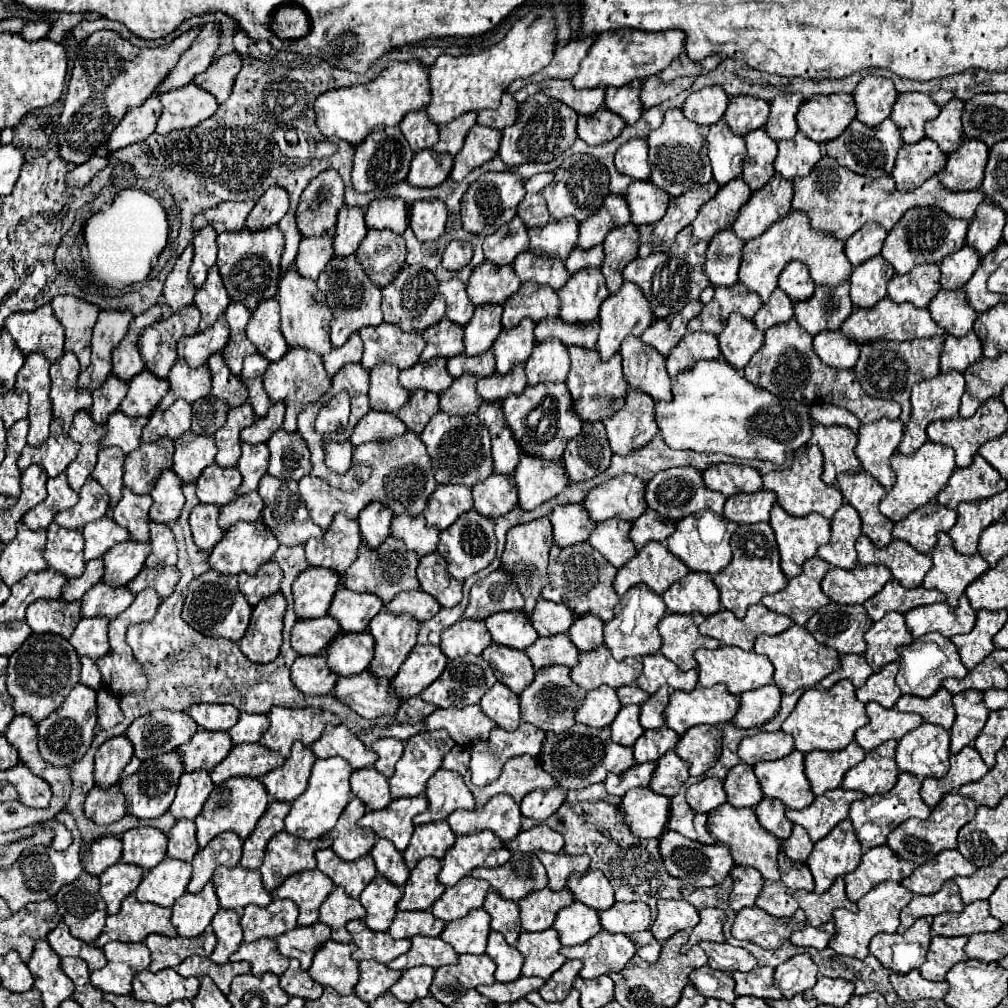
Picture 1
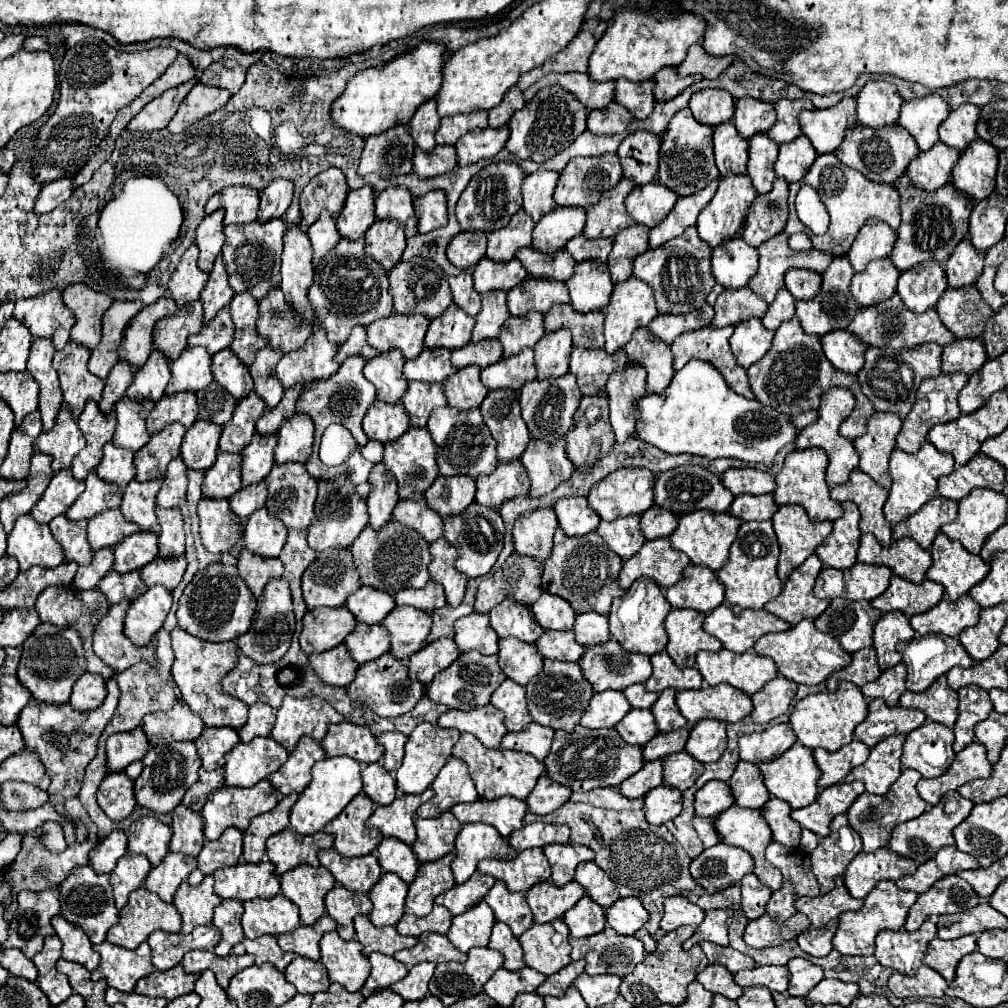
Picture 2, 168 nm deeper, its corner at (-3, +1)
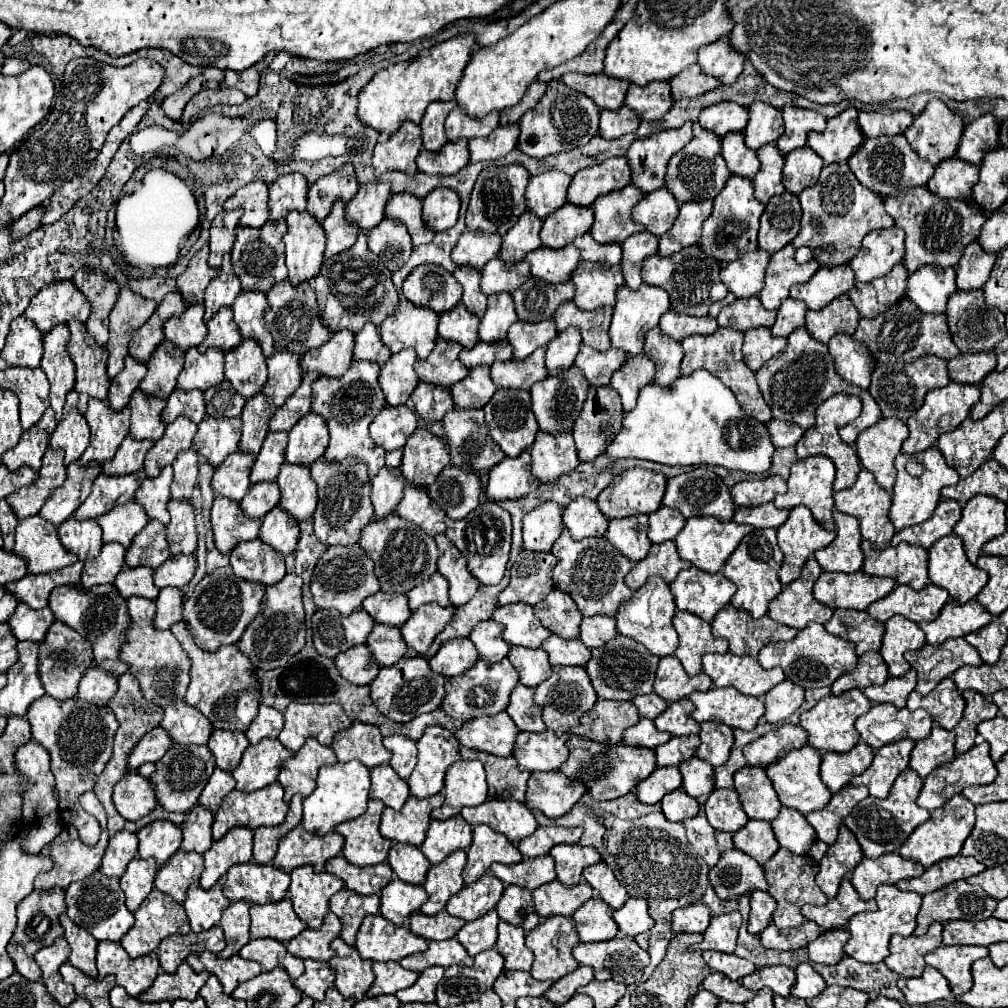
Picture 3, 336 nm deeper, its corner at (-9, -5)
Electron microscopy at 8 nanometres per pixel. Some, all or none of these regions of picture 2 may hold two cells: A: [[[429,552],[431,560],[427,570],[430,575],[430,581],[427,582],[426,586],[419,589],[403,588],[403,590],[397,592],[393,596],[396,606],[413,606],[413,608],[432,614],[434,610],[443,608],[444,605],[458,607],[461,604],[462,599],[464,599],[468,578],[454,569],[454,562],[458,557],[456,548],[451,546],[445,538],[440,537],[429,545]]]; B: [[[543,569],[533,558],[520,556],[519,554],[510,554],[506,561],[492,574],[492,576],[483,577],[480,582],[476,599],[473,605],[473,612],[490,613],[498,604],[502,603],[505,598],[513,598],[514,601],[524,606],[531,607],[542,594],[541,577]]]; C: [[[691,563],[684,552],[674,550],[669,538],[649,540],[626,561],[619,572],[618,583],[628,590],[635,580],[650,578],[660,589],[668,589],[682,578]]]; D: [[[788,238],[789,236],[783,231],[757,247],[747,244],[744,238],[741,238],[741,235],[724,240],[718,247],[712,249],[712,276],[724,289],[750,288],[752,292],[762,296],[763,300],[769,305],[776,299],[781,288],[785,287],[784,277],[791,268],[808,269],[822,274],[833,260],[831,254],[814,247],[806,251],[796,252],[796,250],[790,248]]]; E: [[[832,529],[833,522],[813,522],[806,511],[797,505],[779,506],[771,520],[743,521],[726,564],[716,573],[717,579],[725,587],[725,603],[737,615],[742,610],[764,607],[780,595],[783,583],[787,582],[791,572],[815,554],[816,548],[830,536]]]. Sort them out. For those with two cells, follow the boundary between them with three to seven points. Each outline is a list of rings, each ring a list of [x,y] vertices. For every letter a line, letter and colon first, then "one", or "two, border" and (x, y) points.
A: two, border (430, 579), (441, 585), (447, 604)
B: one
C: one
D: two, border (757, 247), (758, 267), (747, 280), (747, 286)
E: two, border (771, 520), (779, 546), (776, 573), (782, 583)

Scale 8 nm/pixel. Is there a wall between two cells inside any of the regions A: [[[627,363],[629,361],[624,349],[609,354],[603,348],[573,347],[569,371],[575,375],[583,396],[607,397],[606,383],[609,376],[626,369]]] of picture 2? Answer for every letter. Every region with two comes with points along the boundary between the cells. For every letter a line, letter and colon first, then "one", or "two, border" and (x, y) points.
A: one

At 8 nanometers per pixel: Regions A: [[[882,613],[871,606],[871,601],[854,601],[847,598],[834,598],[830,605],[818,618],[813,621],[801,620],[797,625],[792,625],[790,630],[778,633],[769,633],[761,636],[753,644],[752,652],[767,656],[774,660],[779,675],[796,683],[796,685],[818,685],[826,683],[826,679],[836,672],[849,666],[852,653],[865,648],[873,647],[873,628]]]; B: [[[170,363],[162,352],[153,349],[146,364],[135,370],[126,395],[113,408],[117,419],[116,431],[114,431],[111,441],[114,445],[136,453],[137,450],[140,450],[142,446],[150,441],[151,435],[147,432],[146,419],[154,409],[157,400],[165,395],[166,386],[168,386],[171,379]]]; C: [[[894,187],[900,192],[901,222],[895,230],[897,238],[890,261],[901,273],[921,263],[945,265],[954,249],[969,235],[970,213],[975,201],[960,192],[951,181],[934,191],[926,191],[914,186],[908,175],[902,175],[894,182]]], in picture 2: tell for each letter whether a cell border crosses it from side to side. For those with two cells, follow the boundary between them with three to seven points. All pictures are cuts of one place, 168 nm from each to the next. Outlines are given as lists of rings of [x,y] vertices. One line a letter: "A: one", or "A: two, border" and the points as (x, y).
A: two, border (813, 620), (814, 625), (818, 629), (823, 633), (828, 633), (851, 655)
B: two, border (125, 396), (135, 401), (150, 399), (155, 402)
C: one

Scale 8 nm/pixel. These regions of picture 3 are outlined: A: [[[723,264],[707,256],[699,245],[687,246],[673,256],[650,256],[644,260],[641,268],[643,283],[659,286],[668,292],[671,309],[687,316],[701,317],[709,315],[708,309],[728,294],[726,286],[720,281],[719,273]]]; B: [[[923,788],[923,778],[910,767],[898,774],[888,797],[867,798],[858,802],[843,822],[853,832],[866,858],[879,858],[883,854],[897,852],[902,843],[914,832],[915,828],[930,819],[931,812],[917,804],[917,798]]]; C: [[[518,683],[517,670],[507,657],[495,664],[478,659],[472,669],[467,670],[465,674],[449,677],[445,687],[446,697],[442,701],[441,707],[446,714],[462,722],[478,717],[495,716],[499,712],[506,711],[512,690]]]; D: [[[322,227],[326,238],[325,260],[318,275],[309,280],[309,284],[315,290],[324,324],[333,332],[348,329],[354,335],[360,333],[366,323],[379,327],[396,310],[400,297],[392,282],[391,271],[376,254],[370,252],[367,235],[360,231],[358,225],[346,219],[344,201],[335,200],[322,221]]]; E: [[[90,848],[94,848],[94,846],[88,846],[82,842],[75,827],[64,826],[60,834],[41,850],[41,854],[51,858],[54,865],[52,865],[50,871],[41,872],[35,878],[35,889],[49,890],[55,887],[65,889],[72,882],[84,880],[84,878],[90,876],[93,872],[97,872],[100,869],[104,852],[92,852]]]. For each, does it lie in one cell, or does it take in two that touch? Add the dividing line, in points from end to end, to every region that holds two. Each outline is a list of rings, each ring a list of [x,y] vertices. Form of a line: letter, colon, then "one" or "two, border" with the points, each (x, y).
A: one
B: one
C: one
D: two, border (360, 231), (355, 242), (350, 247), (325, 259)
E: one

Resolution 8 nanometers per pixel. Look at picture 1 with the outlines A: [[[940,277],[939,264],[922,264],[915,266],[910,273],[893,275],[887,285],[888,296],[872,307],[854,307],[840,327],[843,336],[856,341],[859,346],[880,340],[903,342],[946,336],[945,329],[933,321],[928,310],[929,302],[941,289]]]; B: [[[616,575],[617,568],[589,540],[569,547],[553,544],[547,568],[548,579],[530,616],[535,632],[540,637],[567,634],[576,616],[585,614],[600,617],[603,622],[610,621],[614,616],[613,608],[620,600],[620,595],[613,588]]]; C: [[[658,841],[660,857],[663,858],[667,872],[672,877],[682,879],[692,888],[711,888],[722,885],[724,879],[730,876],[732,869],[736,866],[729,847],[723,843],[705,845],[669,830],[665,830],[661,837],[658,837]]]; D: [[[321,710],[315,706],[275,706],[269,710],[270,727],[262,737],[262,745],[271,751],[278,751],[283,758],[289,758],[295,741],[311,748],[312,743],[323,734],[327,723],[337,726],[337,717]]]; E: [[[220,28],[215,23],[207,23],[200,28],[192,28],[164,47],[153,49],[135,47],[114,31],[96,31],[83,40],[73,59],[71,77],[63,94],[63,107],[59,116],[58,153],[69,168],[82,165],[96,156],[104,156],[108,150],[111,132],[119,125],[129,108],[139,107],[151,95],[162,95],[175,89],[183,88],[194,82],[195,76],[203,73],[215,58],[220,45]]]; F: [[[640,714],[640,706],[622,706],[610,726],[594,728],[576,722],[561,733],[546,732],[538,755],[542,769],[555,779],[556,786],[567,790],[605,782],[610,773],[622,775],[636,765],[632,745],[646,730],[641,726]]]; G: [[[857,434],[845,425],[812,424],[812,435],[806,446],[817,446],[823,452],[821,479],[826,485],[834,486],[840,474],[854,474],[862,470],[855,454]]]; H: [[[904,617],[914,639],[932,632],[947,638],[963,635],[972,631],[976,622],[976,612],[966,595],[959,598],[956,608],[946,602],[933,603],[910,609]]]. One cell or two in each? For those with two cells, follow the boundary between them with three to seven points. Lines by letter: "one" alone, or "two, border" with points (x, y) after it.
A: two, border (888, 295), (897, 302), (911, 302), (919, 307), (927, 308)
B: two, border (541, 596), (548, 600), (565, 604), (576, 615)
C: one
D: one
E: two, border (198, 28), (191, 44), (178, 57), (169, 72), (153, 89), (154, 93)
F: two, border (610, 726), (611, 737), (616, 742), (631, 747)
G: one
H: one

